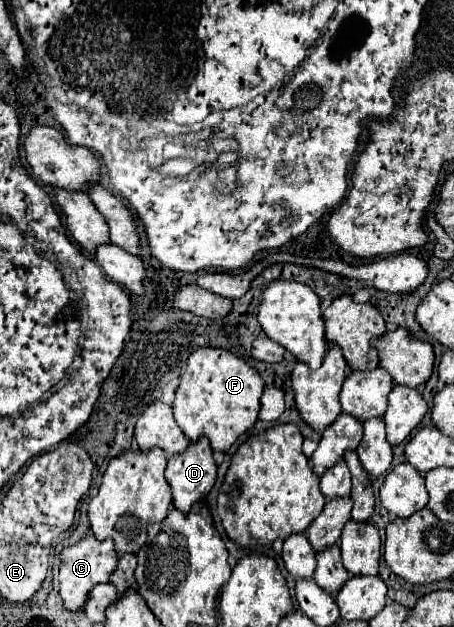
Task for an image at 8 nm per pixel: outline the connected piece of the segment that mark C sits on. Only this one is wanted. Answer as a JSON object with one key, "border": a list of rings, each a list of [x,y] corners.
{"border":[[[93,535],[83,537],[77,545],[63,549],[61,553],[61,571],[59,571],[59,595],[63,599],[63,605],[69,611],[79,611],[83,609],[89,591],[99,585],[99,583],[109,583],[111,573],[117,567],[119,555],[113,549],[113,541],[97,541]]]}

